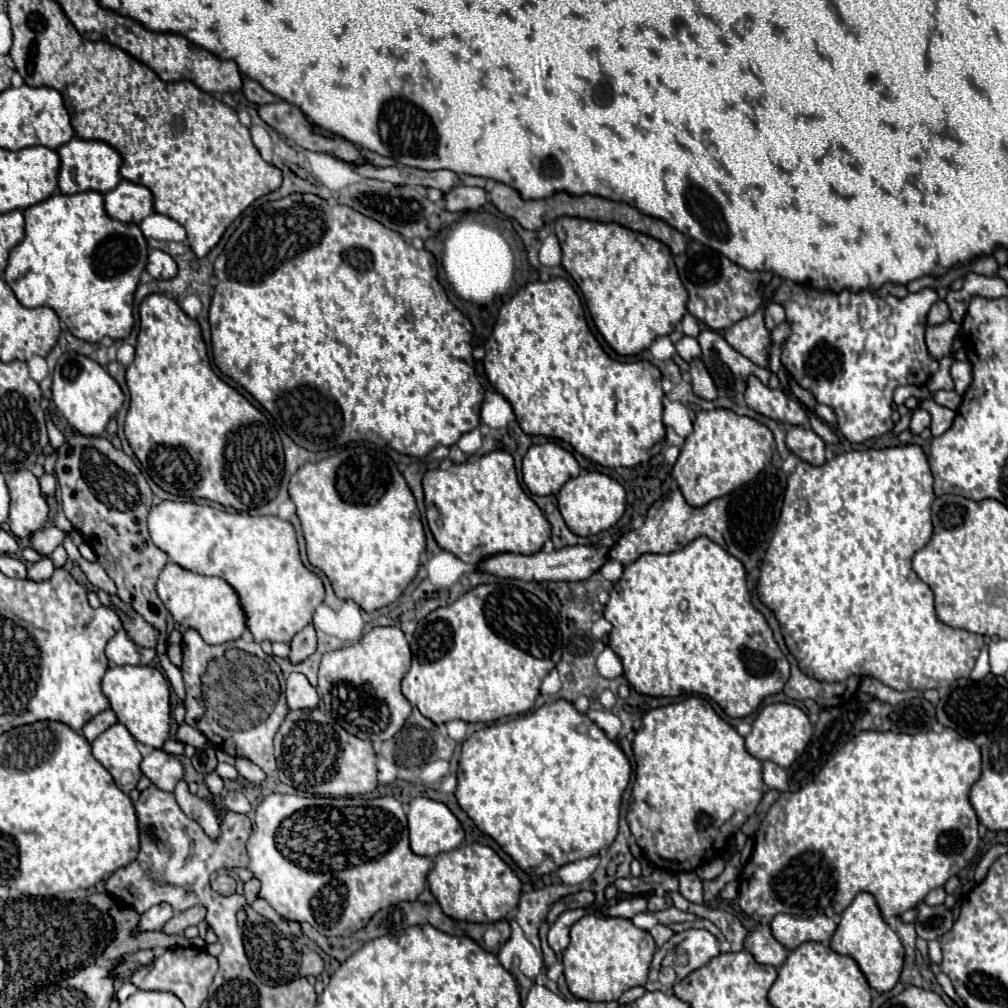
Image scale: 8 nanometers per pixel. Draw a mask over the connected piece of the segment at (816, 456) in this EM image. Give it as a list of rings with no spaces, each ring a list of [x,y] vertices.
[[[792,426],[786,434],[786,446],[808,464],[824,464],[824,440],[810,428]]]

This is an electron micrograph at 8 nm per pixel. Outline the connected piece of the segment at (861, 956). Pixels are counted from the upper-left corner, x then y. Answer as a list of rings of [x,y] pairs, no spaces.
[[[860,892],[854,898],[854,902],[842,912],[842,920],[840,920],[840,924],[832,936],[830,948],[842,956],[854,958],[872,990],[888,992],[896,986],[900,972],[902,972],[904,948],[902,948],[902,942],[896,936],[896,932],[890,930],[890,926],[882,920],[880,910],[878,910],[872,894]]]

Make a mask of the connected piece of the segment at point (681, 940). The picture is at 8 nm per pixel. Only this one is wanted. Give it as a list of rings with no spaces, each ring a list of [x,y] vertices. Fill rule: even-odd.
[[[684,930],[680,934],[674,934],[654,954],[654,960],[652,960],[652,966],[650,966],[650,974],[648,974],[648,980],[646,980],[644,988],[646,990],[666,992],[666,986],[660,984],[660,980],[658,980],[660,968],[672,966],[676,970],[678,980],[682,980],[690,972],[694,972],[696,968],[702,968],[704,964],[708,964],[718,954],[720,954],[720,944],[718,944],[716,936],[712,936],[708,930]],[[678,952],[686,952],[688,954],[688,964],[684,964],[684,966],[674,964],[674,958],[676,958]]]

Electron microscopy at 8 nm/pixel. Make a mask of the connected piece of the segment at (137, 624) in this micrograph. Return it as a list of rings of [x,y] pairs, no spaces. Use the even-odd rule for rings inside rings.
[[[96,590],[100,602],[108,608],[112,608],[118,616],[122,616],[122,624],[124,624],[124,630],[128,632],[128,638],[134,642],[134,644],[140,644],[142,648],[154,648],[156,646],[156,638],[158,638],[158,632],[140,616],[136,614],[128,604],[124,604],[118,596],[110,596],[102,590]]]

